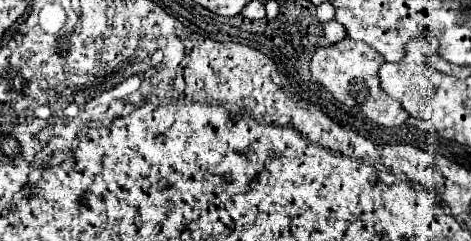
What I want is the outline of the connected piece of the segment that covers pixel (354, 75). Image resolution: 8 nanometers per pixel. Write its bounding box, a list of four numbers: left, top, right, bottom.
[310,37,408,127]

